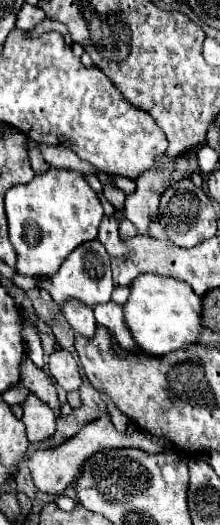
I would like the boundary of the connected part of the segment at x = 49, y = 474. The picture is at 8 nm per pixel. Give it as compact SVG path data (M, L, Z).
M110 414L100 416L98 420L94 420L92 424L86 424L80 432L76 432L72 438L68 438L66 442L62 442L56 448L38 448L34 450L26 460L28 460L28 468L30 468L30 476L36 484L38 490L48 492L48 494L62 494L66 486L72 486L76 482L76 478L80 476L80 468L86 462L86 458L90 458L92 454L100 452L100 450L110 450L110 448L140 448L144 452L150 454L158 454L162 450L166 450L170 444L164 438L156 438L144 430L134 430L132 434L120 434L116 432Z

